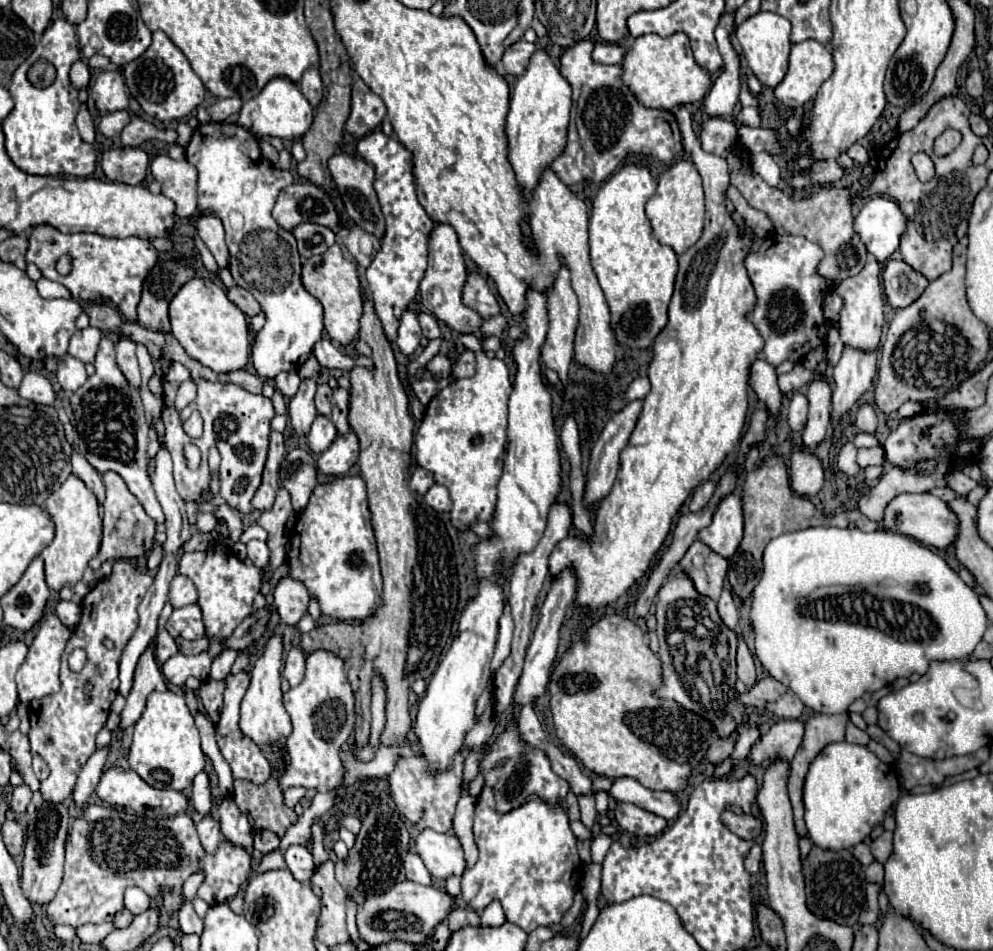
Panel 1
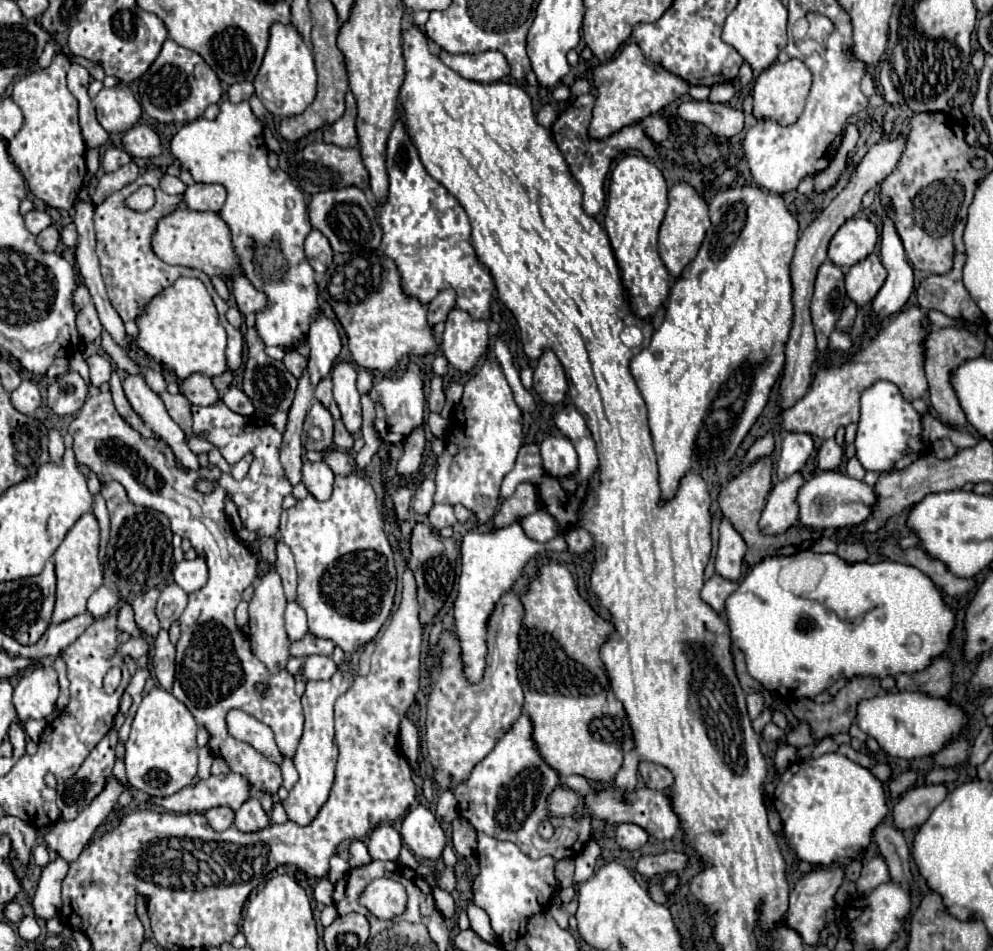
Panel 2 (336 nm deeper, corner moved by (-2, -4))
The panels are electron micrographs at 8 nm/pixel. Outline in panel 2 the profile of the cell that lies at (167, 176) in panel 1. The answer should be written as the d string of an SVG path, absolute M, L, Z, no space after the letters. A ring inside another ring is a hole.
M196 182L194 186L188 186L188 190L184 192L184 200L190 210L218 212L226 200L226 190L222 184Z

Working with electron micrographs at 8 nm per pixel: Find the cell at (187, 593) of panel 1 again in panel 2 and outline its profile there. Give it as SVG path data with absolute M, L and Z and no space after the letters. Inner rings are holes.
M196 556L194 560L182 560L178 566L172 570L174 582L184 590L184 592L196 592L200 590L206 580L208 580L208 566L202 556Z

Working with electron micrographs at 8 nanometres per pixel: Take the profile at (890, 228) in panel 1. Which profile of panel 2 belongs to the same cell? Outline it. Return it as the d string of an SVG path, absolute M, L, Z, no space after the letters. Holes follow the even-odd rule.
M852 218L840 226L828 244L828 258L840 268L850 268L864 260L876 246L876 226L866 218Z

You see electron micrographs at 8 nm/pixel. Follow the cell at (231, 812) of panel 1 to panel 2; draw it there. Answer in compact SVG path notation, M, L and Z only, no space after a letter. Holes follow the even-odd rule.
M248 798L240 810L236 810L236 828L242 832L256 832L270 824L268 814L262 810L258 798Z

